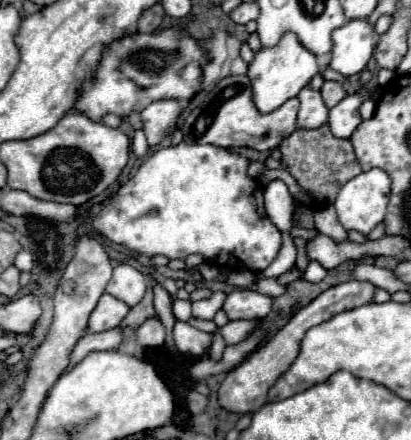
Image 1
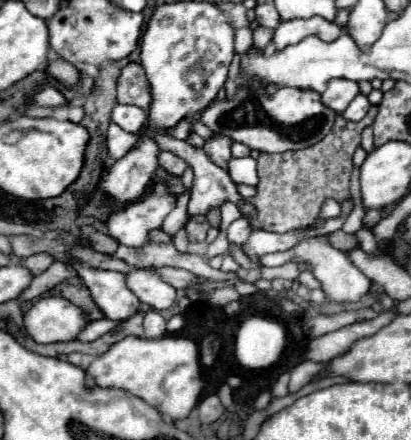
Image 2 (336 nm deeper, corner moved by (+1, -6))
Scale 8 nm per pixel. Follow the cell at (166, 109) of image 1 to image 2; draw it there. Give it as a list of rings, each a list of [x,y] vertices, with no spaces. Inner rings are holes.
[[[117,104],[111,112],[111,122],[121,126],[125,132],[137,132],[145,124],[145,112],[139,106],[121,106]]]

